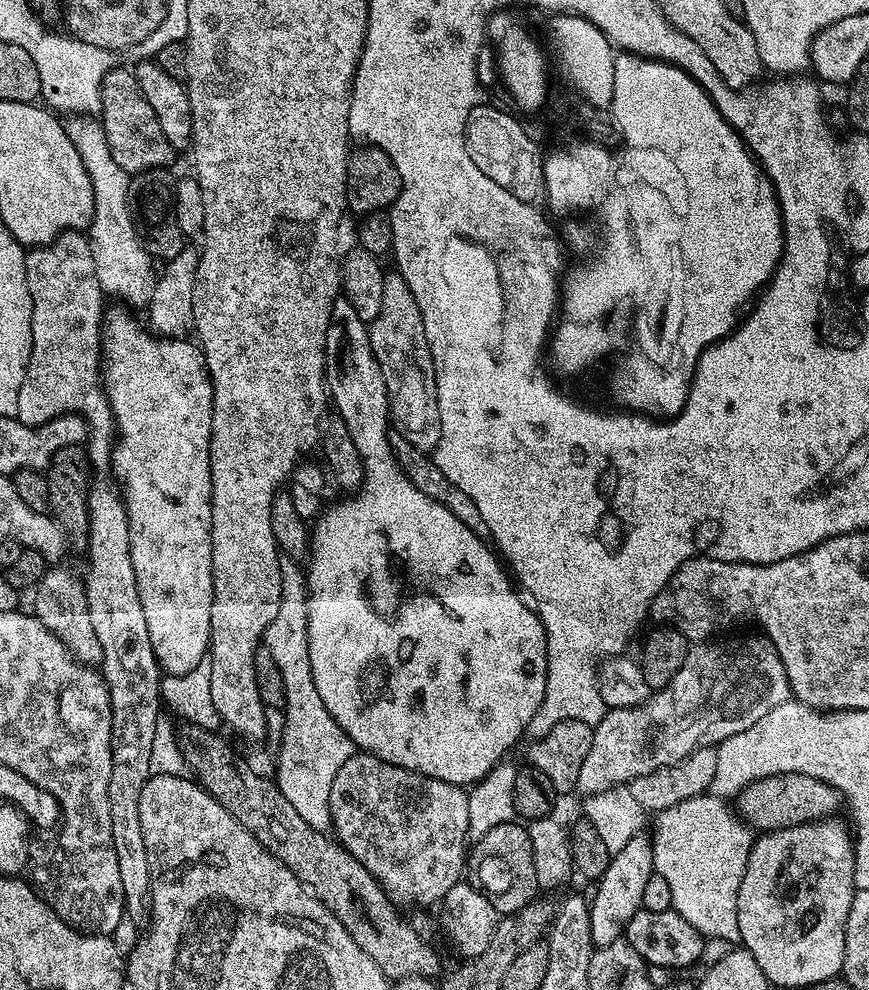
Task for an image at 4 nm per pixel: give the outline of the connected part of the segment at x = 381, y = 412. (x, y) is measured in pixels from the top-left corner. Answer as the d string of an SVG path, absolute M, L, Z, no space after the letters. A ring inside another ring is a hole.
M346 302L333 304L324 351L326 388L330 393L331 403L333 400L334 403L340 404L338 415L346 422L350 430L350 438L354 438L354 446L358 446L358 454L364 460L364 481L360 483L359 491L347 497L349 500L344 500L333 508L325 507L310 528L310 555L306 560L310 670L314 670L314 686L318 686L318 695L321 696L326 710L330 710L338 726L346 730L346 734L359 751L380 756L394 766L421 772L423 776L438 778L442 782L471 786L503 761L500 759L519 742L520 735L523 737L527 733L530 718L538 714L538 706L542 706L542 698L546 694L548 636L544 632L539 616L514 587L497 553L481 537L475 536L465 524L458 522L458 518L450 514L445 504L439 504L434 498L422 494L422 490L418 490L418 486L414 486L414 482L410 482L408 475L400 469L400 463L392 453L388 437L390 417L386 382L374 358L368 329L369 325L364 324L362 318L358 318L354 306Z

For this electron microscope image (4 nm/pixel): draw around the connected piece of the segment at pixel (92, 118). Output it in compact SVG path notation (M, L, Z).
M72 114L63 121L63 125L70 142L74 142L74 150L78 150L78 158L82 158L82 166L86 166L90 174L94 188L94 214L86 235L94 254L94 270L98 270L100 289L109 297L122 296L129 300L126 302L133 309L143 309L154 298L158 272L152 269L153 257L144 249L128 209L130 173L114 162L114 154L110 154L110 142L106 142L104 126L95 115Z

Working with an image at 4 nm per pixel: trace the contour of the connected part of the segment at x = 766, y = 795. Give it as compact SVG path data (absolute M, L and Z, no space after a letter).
M780 773L750 782L750 786L743 788L739 796L735 797L734 808L740 820L763 834L790 826L802 826L811 820L835 817L839 813L836 811L842 808L842 797L838 789L818 778L798 773Z

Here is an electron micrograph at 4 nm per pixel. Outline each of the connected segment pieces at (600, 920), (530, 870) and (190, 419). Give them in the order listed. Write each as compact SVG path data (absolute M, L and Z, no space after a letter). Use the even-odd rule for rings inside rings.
M646 832L633 835L626 844L611 855L606 872L595 885L594 898L591 897L591 938L595 947L609 945L623 937L630 920L641 909L643 889L654 875L653 837Z
M513 822L494 826L494 830L490 830L490 834L486 834L482 839L475 841L474 852L475 848L476 856L469 855L467 857L467 867L469 869L476 868L476 878L474 878L476 888L488 896L500 914L522 910L537 899L538 887L535 878L534 854L531 850L531 836L523 823Z
M105 307L104 322L100 326L104 393L108 395L108 405L116 419L112 471L118 474L122 485L130 530L130 562L134 562L134 578L138 582L142 614L146 614L146 630L150 630L150 646L167 675L181 676L205 663L212 642L212 479L208 449L212 379L208 376L203 352L191 339L153 334L124 308Z

